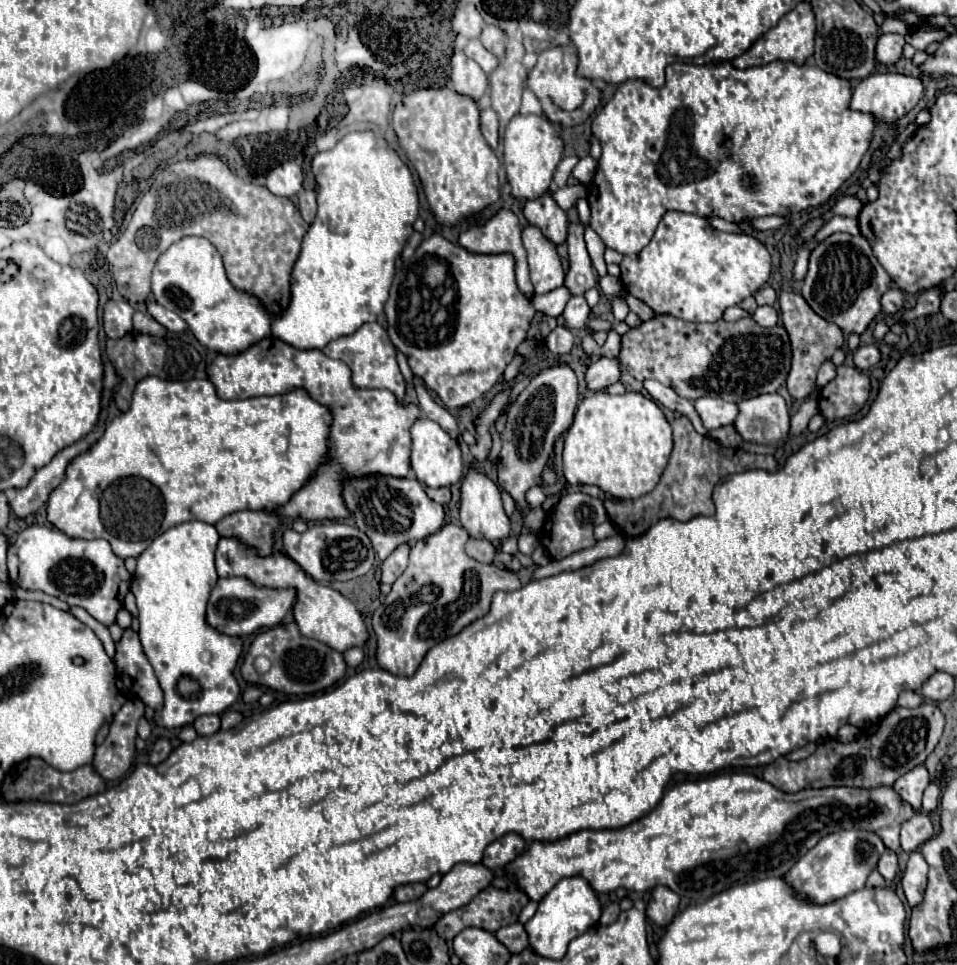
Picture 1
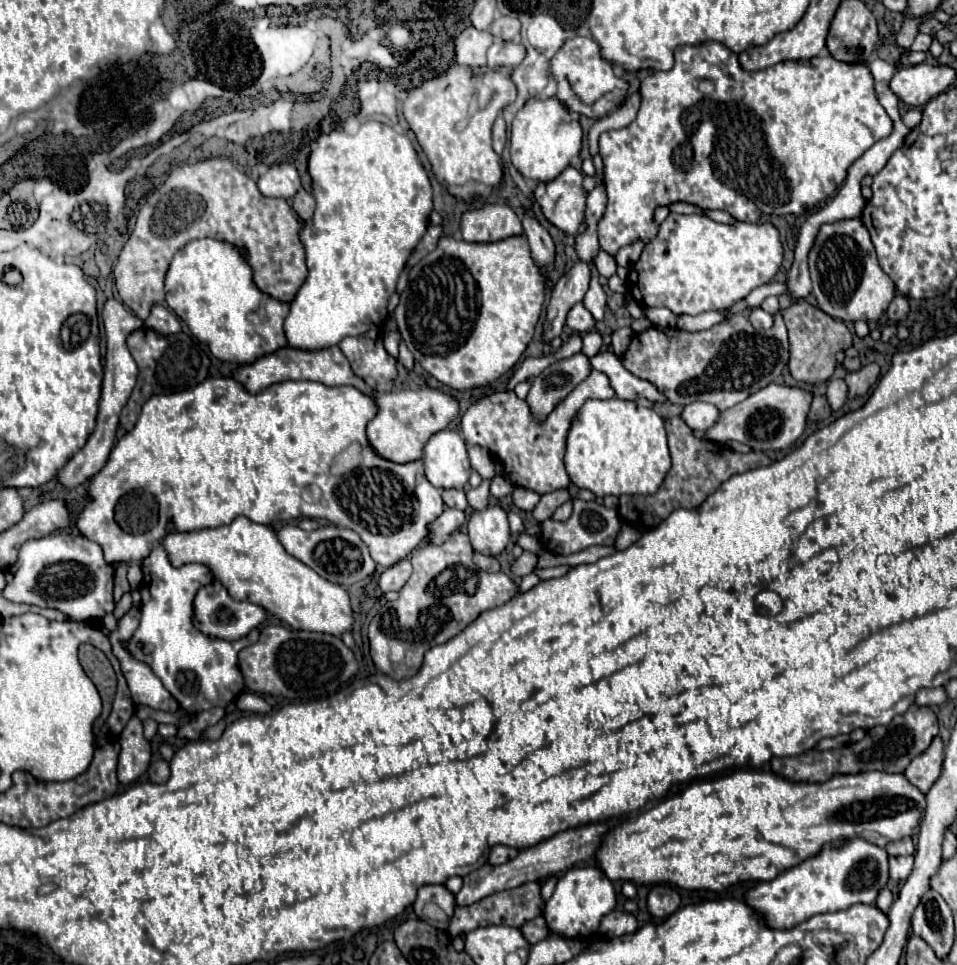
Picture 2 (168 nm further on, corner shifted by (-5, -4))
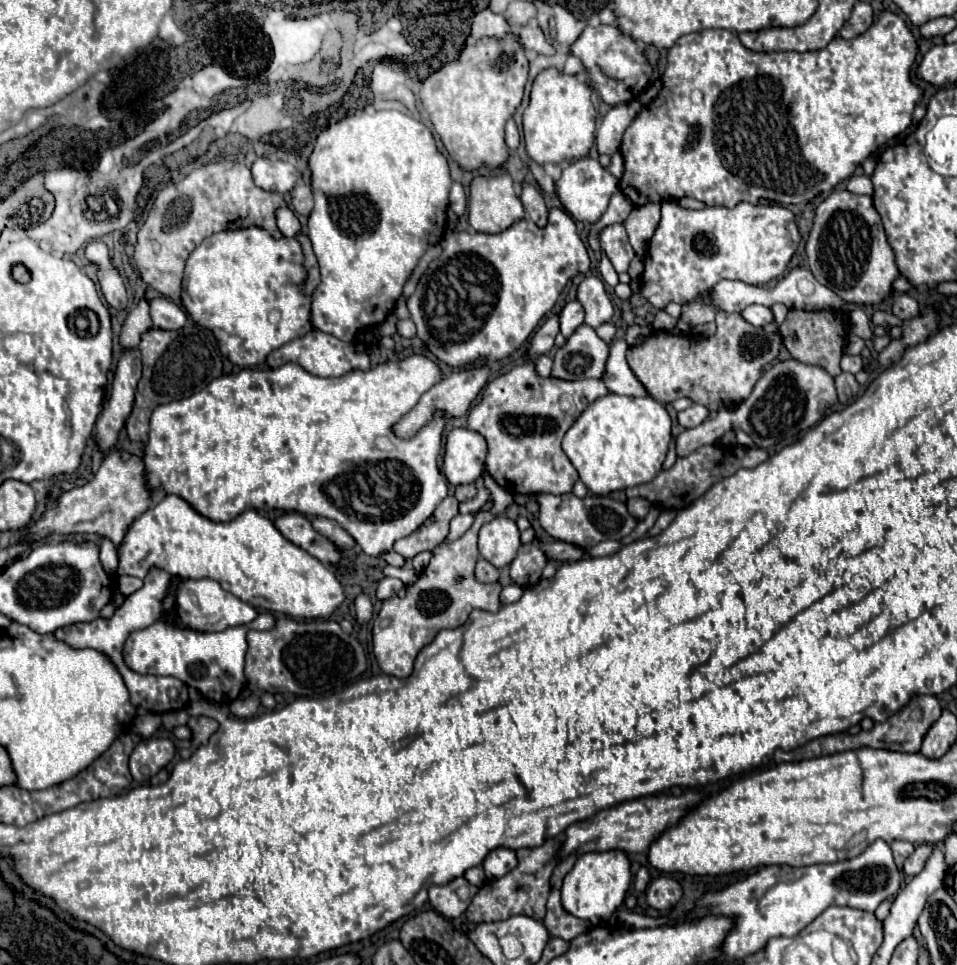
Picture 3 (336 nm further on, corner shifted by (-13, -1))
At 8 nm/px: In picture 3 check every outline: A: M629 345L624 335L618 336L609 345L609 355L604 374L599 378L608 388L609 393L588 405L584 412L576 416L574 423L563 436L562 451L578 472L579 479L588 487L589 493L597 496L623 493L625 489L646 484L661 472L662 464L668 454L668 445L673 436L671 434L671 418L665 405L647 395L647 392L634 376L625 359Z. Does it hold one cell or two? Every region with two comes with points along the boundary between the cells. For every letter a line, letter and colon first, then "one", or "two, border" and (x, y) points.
A: two, border (609, 393), (628, 395), (647, 395)

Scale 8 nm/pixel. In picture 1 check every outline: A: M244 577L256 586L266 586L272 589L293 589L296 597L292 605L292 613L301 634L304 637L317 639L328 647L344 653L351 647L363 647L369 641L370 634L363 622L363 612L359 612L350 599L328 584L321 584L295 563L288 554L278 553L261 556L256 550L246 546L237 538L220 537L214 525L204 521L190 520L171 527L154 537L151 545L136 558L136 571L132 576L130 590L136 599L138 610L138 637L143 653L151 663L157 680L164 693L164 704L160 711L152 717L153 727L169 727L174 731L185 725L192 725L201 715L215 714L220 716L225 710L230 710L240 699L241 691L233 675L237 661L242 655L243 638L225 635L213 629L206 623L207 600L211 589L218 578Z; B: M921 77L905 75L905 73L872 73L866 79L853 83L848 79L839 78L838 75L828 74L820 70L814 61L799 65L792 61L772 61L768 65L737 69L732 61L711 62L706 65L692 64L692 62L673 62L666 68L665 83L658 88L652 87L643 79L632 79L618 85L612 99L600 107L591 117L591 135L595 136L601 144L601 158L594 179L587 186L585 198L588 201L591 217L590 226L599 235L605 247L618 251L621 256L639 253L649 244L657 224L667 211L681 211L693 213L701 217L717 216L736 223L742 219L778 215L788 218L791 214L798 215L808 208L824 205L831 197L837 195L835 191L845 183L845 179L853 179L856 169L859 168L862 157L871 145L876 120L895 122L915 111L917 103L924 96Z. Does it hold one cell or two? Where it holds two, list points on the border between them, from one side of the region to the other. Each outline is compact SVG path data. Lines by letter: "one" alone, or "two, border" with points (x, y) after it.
A: two, border (220, 537), (216, 542), (214, 550), (214, 567), (218, 577)
B: two, border (853, 84), (849, 106), (854, 110), (870, 112), (876, 119)

